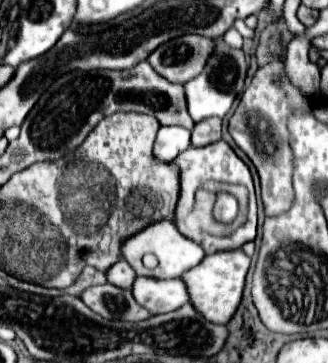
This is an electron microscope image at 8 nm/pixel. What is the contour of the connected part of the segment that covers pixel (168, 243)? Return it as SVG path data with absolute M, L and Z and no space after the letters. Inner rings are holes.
M162 220L162 222L156 222L154 226L148 226L146 230L142 230L142 234L134 234L134 238L128 238L128 242L122 244L122 256L136 270L138 276L180 278L186 270L190 270L190 268L194 268L196 264L202 262L204 248L200 244L196 244L194 240L186 238L184 234L180 234L180 230L176 228L174 222ZM144 254L154 254L158 258L158 266L152 268L152 270L144 270L144 266L142 266Z

